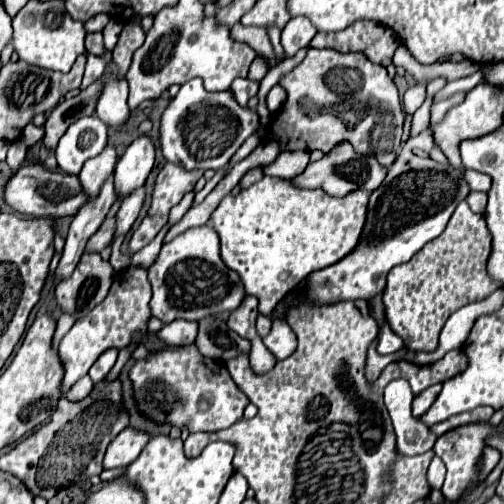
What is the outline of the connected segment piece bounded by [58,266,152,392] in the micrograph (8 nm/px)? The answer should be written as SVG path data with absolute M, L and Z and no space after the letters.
M128 266L120 272L114 274L114 282L112 288L108 292L108 296L104 298L104 302L100 302L96 308L92 308L92 312L88 312L84 318L80 318L80 322L76 322L70 332L60 340L58 346L58 354L60 360L64 364L64 382L62 382L62 390L66 392L76 380L80 380L82 376L88 374L90 366L98 360L98 356L110 348L122 350L126 346L132 344L132 340L136 336L144 338L148 332L148 320L152 318L150 314L150 296L152 296L152 288L148 282L148 270L140 268L140 266Z

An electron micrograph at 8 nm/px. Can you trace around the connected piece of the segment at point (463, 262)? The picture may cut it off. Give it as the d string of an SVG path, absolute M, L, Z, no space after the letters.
M460 202L444 234L432 240L410 262L394 266L384 290L386 320L408 350L436 350L438 334L452 312L468 302L486 298L502 288L488 276L486 264L492 252L492 234L482 214L474 214L466 202Z

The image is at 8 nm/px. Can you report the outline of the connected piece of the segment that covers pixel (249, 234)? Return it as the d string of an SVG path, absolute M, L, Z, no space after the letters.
M266 176L236 196L228 194L214 210L210 220L220 236L220 258L240 276L246 294L260 300L260 314L272 318L272 329L264 338L264 346L278 360L288 358L296 350L294 332L286 321L274 315L280 298L308 274L332 266L358 246L368 198L370 194L362 190L348 194L348 198L336 198L320 188L306 190L282 178Z

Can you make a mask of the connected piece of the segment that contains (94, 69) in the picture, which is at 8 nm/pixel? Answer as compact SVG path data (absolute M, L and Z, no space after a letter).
M108 52L108 54L102 56L102 58L90 54L90 56L86 58L86 70L84 70L84 80L82 80L82 84L92 84L94 80L98 80L98 78L102 76L104 66L106 66L106 58L112 58L112 54Z

